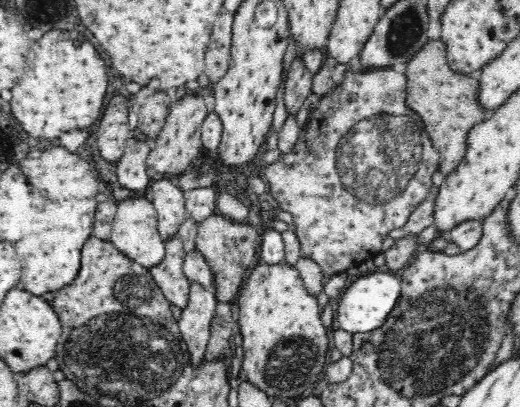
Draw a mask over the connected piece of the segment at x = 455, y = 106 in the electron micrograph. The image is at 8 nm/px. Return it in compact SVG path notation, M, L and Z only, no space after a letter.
M441 39L429 40L427 44L412 57L412 60L406 66L407 68L405 68L404 73L407 80L405 108L415 111L415 113L419 115L419 118L423 119L425 131L427 131L434 148L440 155L438 170L447 176L459 166L465 157L467 151L467 134L469 134L469 130L471 130L475 124L491 118L493 111L487 111L487 109L479 103L479 80L475 80L475 78L471 78L471 76L465 73L458 73L451 70L451 67L449 67L447 63L447 50Z

